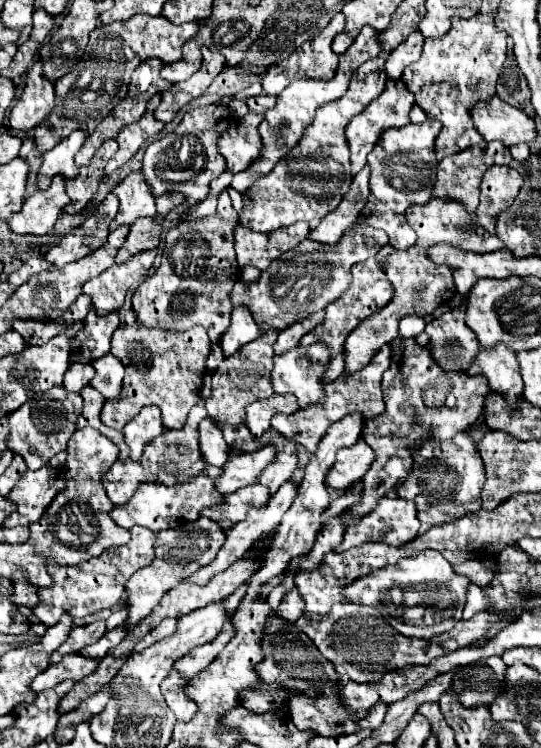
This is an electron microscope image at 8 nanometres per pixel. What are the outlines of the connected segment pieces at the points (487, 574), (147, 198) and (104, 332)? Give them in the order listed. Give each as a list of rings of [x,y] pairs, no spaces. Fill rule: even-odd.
[[[469,559],[469,561],[465,561],[463,565],[455,565],[453,571],[457,571],[459,575],[465,575],[471,583],[475,583],[475,585],[479,585],[479,587],[487,587],[487,585],[491,583],[493,575],[499,571],[499,565],[495,563],[495,569],[489,569],[489,567],[485,567],[483,561],[479,561],[479,559]]]
[[[129,173],[113,193],[119,199],[119,211],[115,219],[109,223],[109,229],[115,231],[119,225],[131,225],[139,217],[153,217],[155,215],[155,199],[151,195],[149,185],[145,185],[143,173]]]
[[[91,310],[84,319],[84,328],[80,330],[70,343],[70,361],[85,359],[91,361],[91,357],[102,357],[109,353],[109,341],[113,331],[119,327],[117,313],[108,313],[98,316]],[[83,335],[83,337],[81,337]]]

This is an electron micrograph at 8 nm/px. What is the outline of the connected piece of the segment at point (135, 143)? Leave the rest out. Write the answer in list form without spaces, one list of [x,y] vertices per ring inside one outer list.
[[[131,123],[131,125],[123,127],[121,133],[117,135],[117,143],[119,143],[117,161],[127,163],[139,151],[139,147],[145,143],[145,135],[143,135],[139,123]]]

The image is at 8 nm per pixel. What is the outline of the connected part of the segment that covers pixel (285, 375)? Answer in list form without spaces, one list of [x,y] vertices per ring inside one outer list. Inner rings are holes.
[[[315,343],[311,347],[295,347],[289,353],[275,357],[275,367],[271,371],[271,383],[273,383],[273,391],[275,393],[291,393],[297,397],[297,403],[301,409],[305,409],[307,405],[317,403],[325,393],[323,393],[323,383],[321,383],[321,375],[325,373],[327,365],[329,365],[329,349],[323,343]]]

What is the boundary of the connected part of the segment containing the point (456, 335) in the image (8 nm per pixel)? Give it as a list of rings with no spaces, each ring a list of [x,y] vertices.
[[[441,315],[425,327],[433,343],[431,355],[443,371],[465,371],[477,355],[479,343],[465,323],[453,323],[449,315]]]

